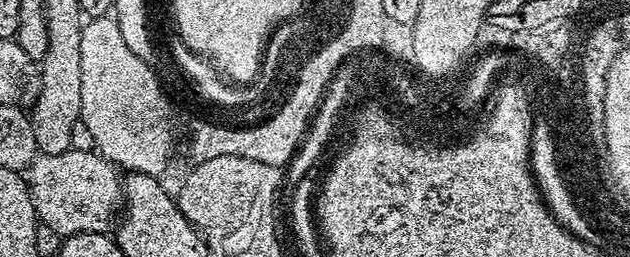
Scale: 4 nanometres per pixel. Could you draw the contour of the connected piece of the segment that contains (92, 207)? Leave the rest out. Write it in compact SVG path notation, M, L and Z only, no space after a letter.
M69 150L56 153L55 156L35 155L25 176L26 186L30 188L30 197L38 222L56 229L63 237L76 233L105 232L114 210L119 210L124 187L120 175L113 163L93 151Z

